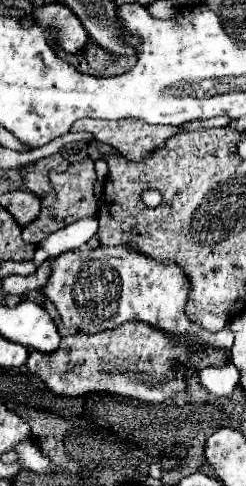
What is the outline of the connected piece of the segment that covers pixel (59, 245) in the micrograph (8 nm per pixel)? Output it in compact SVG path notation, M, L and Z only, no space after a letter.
M60 229L54 235L50 235L44 243L38 245L38 251L34 255L34 263L40 265L42 261L56 257L64 251L72 251L72 249L80 249L86 245L88 239L92 239L94 235L70 235L70 229Z

